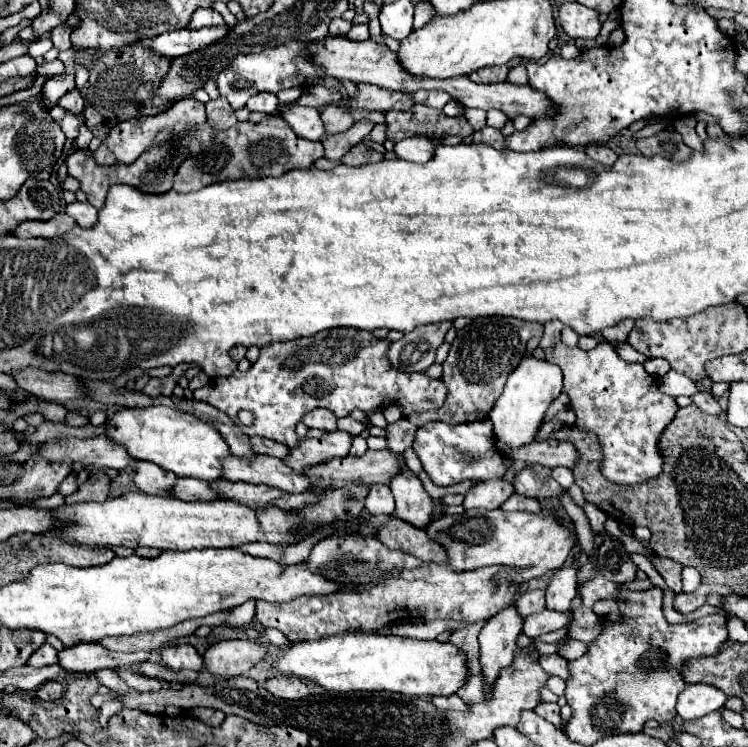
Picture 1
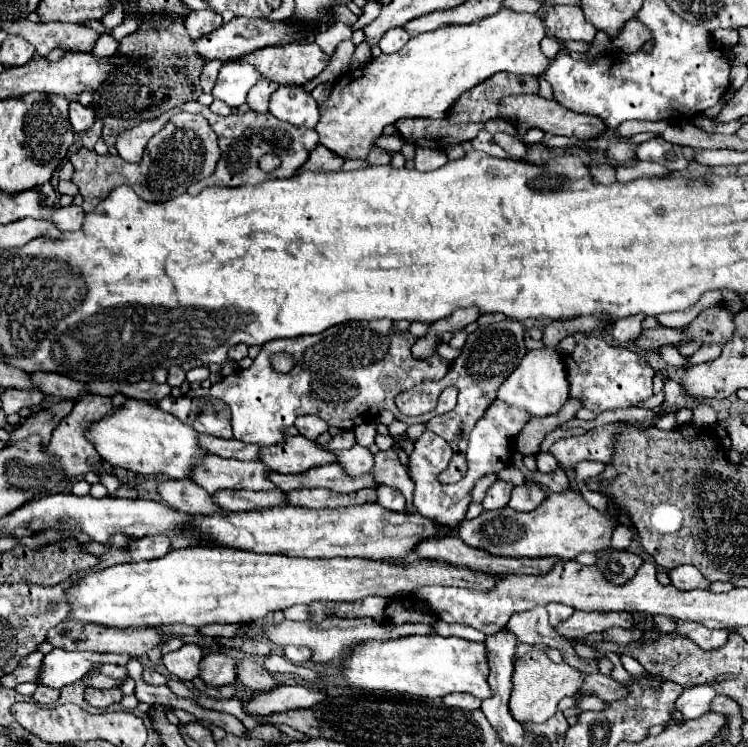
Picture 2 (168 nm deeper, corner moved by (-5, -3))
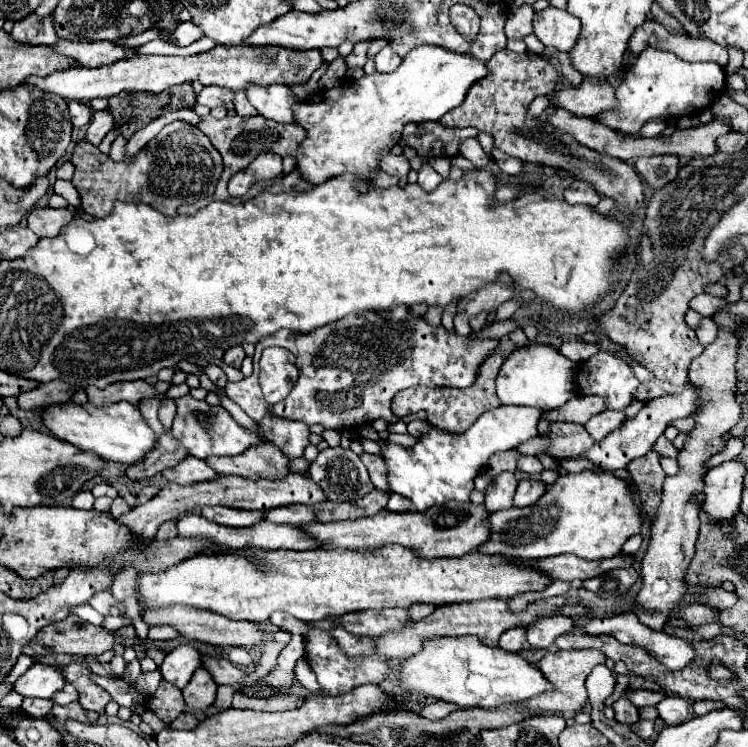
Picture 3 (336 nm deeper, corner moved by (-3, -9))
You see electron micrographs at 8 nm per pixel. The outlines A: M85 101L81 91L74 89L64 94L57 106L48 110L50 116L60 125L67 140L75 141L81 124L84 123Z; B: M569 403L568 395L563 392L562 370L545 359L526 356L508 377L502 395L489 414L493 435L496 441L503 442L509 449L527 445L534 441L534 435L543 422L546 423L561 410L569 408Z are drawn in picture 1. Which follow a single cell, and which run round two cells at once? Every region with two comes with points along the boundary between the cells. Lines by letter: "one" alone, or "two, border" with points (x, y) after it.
A: two, border (58, 105), (70, 111), (82, 116)
B: two, border (562, 392), (547, 407), (543, 421)

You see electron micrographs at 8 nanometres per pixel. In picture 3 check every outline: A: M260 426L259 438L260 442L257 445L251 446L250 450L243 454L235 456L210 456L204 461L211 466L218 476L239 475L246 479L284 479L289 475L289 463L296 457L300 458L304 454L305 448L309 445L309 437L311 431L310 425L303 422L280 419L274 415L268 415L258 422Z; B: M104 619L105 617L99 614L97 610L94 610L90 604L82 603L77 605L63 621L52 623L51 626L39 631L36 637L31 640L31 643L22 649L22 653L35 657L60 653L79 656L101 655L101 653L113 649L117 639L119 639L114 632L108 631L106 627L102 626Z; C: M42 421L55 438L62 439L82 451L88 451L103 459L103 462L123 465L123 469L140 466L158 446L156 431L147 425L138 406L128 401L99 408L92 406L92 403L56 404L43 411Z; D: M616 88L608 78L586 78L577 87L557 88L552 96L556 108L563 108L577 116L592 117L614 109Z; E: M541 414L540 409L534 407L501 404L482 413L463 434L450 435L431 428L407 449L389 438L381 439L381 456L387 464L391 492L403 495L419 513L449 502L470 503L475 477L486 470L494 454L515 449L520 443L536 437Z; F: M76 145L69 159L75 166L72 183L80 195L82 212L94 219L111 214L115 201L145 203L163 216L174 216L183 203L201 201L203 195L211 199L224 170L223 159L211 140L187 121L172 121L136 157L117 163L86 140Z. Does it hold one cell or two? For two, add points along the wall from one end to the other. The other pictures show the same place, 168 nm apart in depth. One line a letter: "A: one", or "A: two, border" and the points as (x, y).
A: two, border (260, 440), (273, 442), (291, 459)
B: two, border (71, 614), (76, 614), (92, 624), (101, 626)
C: one
D: one
E: one
F: one

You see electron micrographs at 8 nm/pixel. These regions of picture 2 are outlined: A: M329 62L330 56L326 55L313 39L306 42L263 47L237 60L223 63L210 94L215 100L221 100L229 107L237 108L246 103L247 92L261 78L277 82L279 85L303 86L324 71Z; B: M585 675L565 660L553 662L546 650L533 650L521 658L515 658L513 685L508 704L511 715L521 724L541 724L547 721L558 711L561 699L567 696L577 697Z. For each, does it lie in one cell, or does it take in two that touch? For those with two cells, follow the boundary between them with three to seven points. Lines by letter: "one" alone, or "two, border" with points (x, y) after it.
A: two, border (236, 61), (247, 62), (262, 77)
B: one

